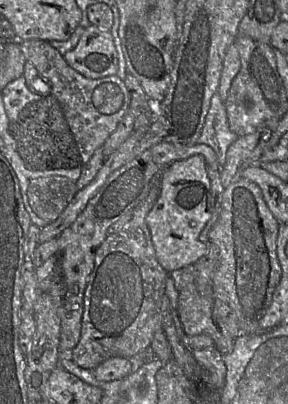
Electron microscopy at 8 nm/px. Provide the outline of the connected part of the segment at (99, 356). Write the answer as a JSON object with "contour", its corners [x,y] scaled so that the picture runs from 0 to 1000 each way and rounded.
{"contour":[[[524,463],[514,485],[458,522],[451,545],[417,572],[378,579],[330,624],[326,661],[292,723],[281,834],[250,869],[257,899],[281,911],[326,916],[385,884],[472,884],[521,859],[535,824],[563,809],[559,750],[576,730],[587,673],[545,641],[524,577],[507,554],[507,537],[549,485],[552,463]]]}

